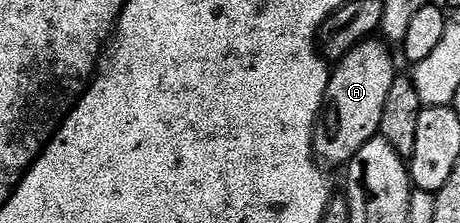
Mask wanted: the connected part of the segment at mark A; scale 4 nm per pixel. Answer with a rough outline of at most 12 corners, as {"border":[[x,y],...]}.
{"border":[[382,38],[334,64],[315,125],[324,164],[380,134],[397,76]]}

